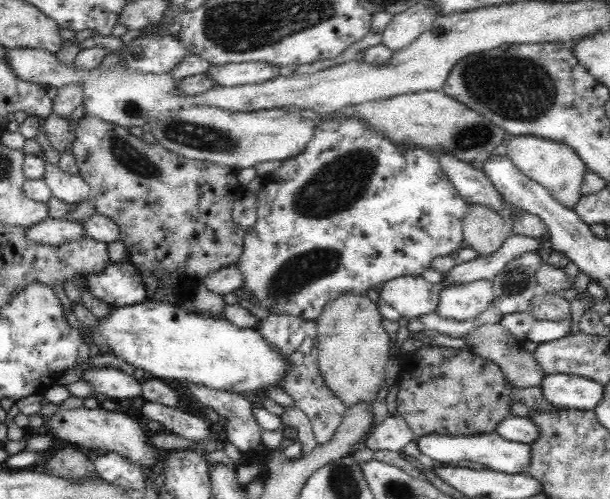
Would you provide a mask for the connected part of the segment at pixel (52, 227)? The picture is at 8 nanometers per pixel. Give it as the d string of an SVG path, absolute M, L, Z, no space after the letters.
M43 218L41 222L25 227L25 239L33 245L59 247L61 244L85 237L81 222Z

